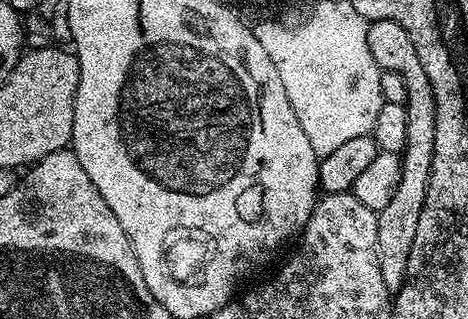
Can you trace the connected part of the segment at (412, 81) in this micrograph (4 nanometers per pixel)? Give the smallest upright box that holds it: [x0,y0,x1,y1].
[366,20,436,294]

